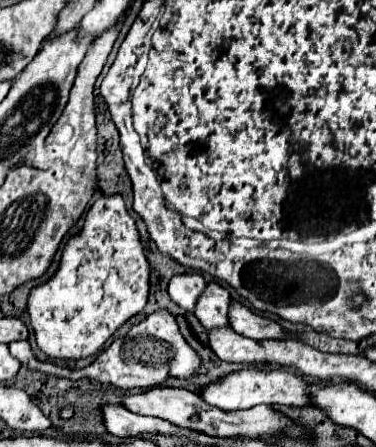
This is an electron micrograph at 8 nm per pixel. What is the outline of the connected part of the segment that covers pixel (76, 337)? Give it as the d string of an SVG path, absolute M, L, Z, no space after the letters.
M121 194L105 196L85 214L85 222L79 234L71 236L65 244L57 272L39 286L33 286L27 300L27 314L35 330L37 348L53 360L79 360L103 350L105 342L123 326L131 316L143 312L151 286L151 266L145 258L145 248Z

